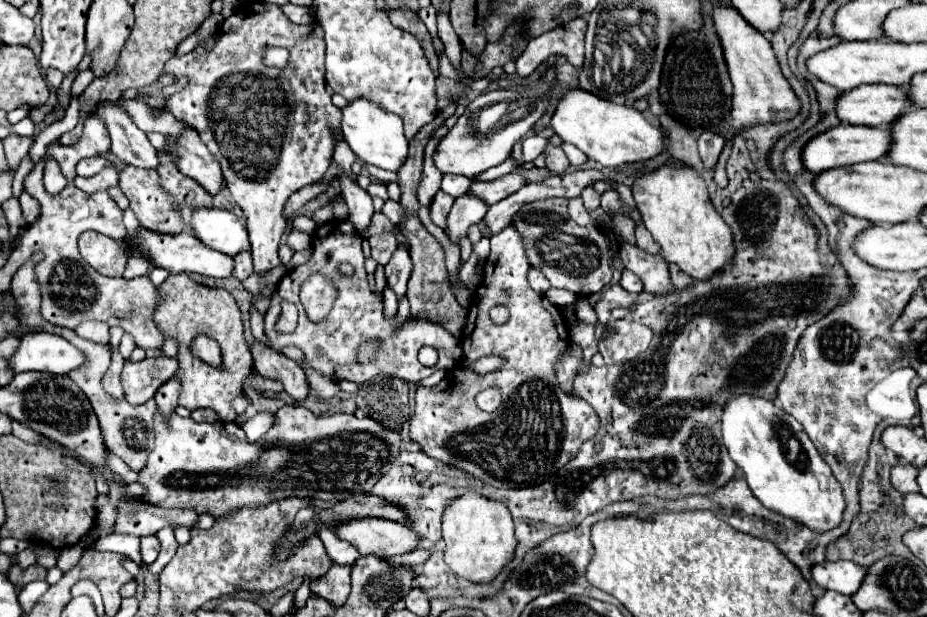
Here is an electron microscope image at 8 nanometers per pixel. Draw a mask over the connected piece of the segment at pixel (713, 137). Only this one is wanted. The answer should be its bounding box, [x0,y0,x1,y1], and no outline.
[699,132,725,170]

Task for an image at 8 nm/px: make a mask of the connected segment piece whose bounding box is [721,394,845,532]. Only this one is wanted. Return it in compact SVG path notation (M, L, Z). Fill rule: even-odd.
M743 394L743 396L731 396L723 406L721 428L723 428L723 442L731 458L743 470L749 488L763 502L763 506L783 516L789 516L809 526L815 532L831 530L841 522L841 514L845 510L841 486L835 480L831 468L821 458L821 454L817 456L817 448L813 446L813 442L793 416L789 416L771 400ZM779 424L789 426L793 438L799 440L801 450L797 460L787 462L777 432Z

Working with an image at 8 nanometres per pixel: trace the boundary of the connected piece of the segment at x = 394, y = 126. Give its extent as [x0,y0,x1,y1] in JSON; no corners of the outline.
[341,98,409,172]

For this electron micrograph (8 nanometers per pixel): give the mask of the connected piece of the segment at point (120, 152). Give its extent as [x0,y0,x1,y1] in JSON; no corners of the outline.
[89,102,157,168]

